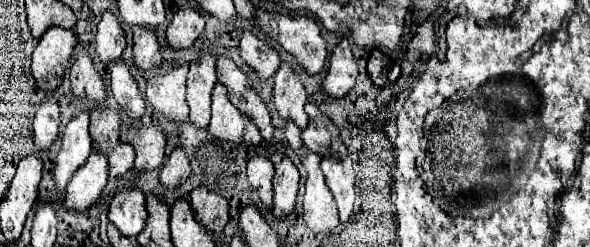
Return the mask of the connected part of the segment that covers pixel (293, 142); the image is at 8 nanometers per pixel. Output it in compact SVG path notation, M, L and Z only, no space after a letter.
M294 123L286 125L286 139L290 143L290 149L298 155L302 165L306 167L308 179L306 179L306 193L302 201L302 217L306 225L316 231L332 231L338 225L338 209L336 201L324 181L320 161L322 157L318 153L310 153L306 145L300 139L300 129Z

